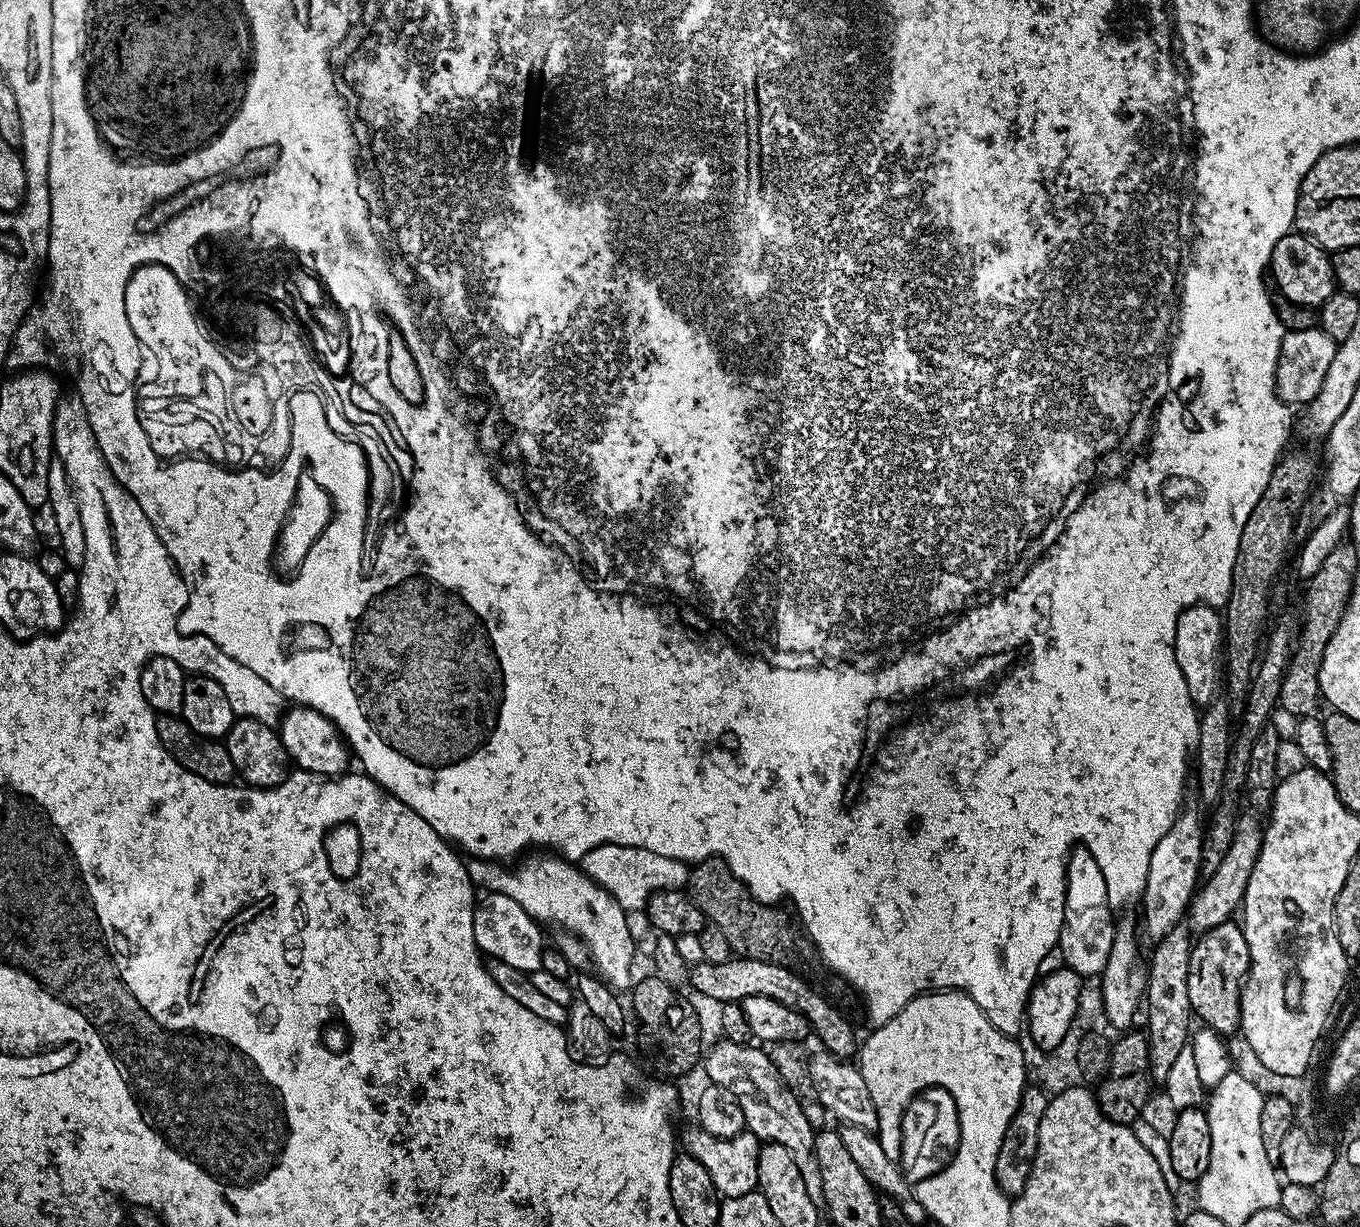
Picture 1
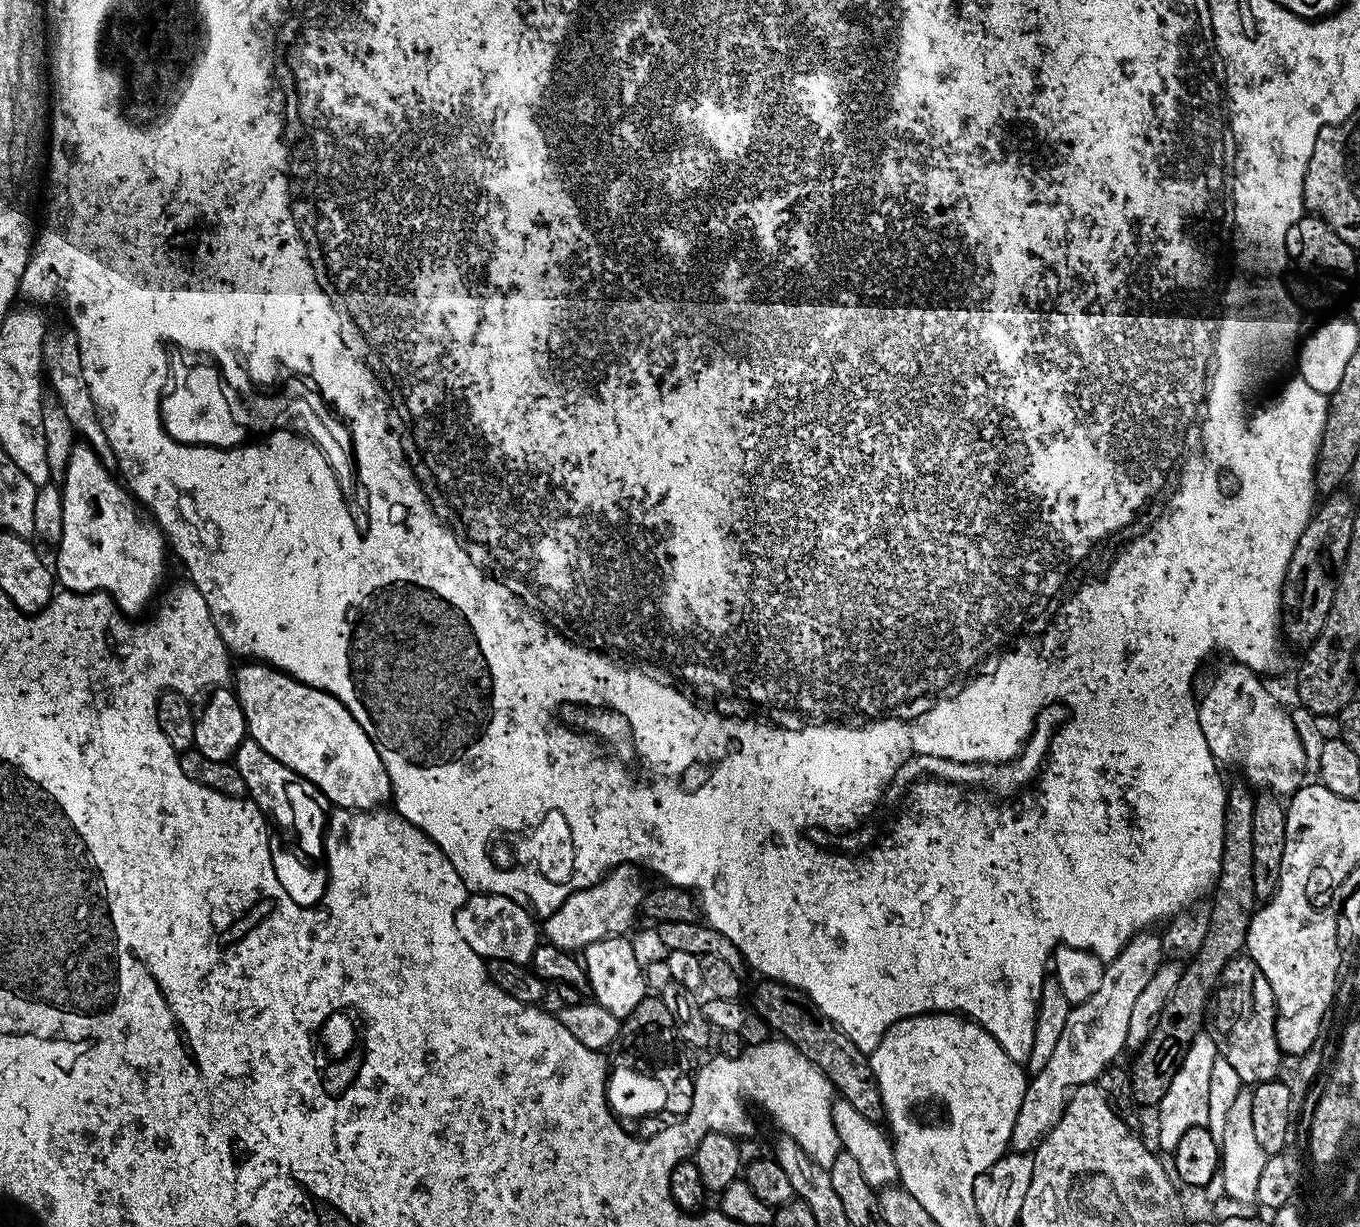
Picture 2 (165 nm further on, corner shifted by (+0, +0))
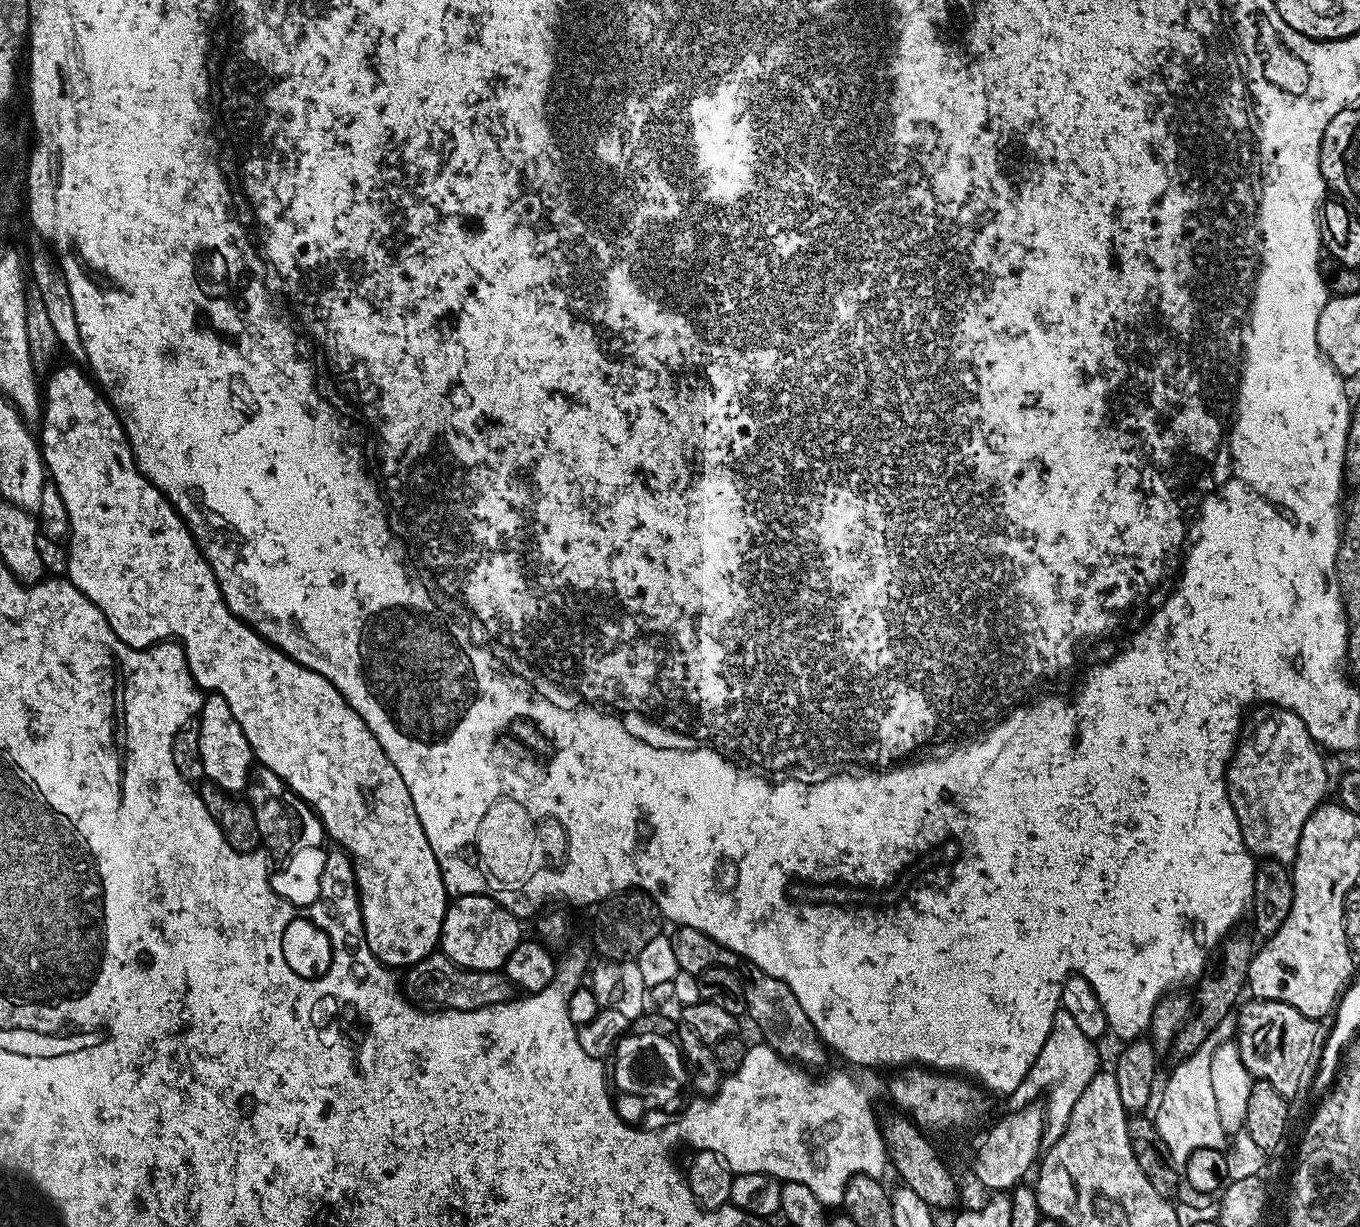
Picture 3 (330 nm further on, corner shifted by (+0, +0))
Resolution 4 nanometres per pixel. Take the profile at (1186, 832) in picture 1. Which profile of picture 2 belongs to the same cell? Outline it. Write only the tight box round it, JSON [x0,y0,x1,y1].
[1011,930,1166,1153]

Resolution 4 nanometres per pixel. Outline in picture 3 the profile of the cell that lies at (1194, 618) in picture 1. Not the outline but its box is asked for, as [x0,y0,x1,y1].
[1226,710,1328,858]

